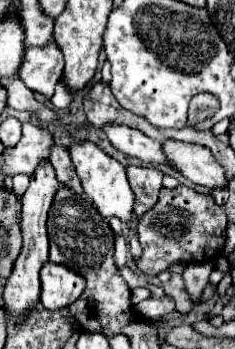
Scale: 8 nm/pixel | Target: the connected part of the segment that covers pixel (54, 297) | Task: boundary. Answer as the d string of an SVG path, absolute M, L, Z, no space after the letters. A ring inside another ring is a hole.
M44 264L42 272L40 272L40 280L42 280L42 294L40 294L40 302L44 308L48 310L60 310L66 304L66 294L70 292L70 286L76 290L76 298L80 298L80 294L84 292L84 276L70 272L64 266L58 264Z

